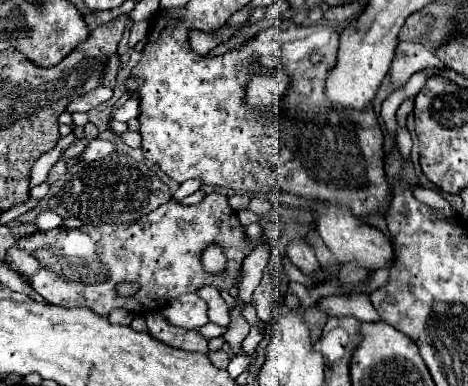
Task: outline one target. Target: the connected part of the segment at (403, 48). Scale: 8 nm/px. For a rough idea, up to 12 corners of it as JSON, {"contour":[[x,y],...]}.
{"contour":[[400,42],[390,76],[396,88],[426,66],[444,62],[422,44]]}

